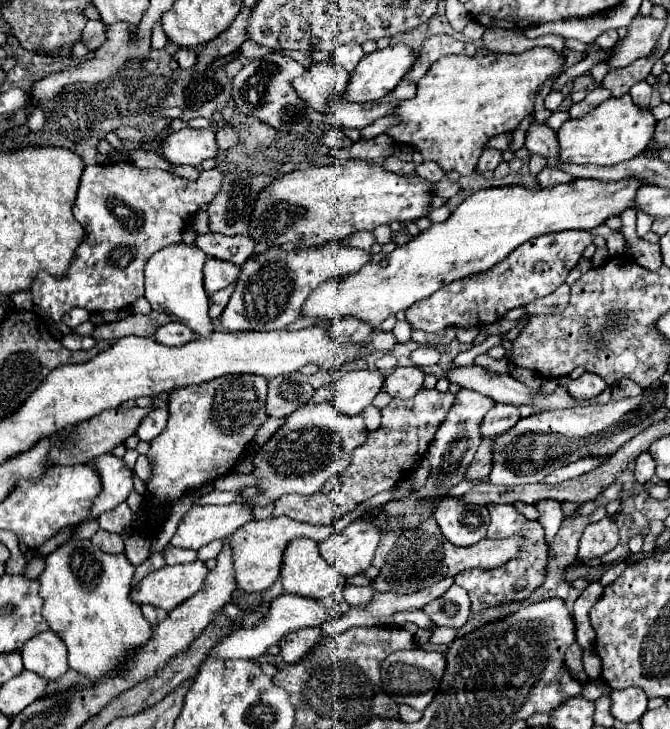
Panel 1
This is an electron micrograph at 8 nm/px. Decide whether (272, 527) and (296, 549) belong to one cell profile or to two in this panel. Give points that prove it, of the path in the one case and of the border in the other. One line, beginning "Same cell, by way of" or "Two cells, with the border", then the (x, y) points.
Two cells, with the border (280, 578), (283, 552), (292, 539), (307, 537), (318, 543)

